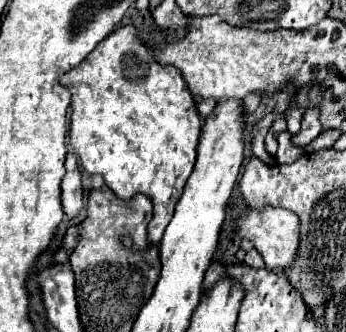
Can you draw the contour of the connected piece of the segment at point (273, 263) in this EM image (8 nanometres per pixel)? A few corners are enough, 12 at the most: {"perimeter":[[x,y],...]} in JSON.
{"perimeter":[[264,206],[234,218],[236,236],[286,268],[298,248],[298,216]]}

